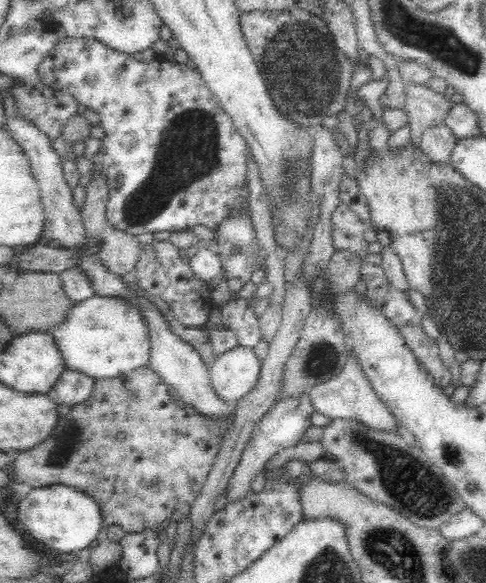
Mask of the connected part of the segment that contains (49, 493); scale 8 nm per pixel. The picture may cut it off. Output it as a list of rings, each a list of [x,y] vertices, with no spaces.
[[[54,484],[33,488],[27,497],[19,502],[18,522],[28,536],[46,548],[62,556],[77,555],[80,550],[90,548],[103,524],[98,504],[80,489]]]

